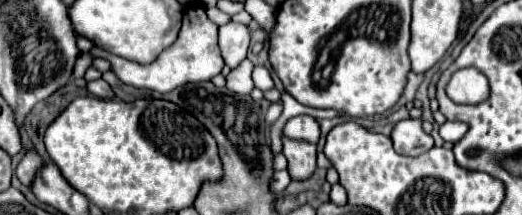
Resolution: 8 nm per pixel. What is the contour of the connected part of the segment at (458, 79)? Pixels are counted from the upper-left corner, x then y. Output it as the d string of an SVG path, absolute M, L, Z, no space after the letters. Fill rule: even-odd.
M477 68L457 70L447 84L447 96L457 104L477 104L483 102L487 94L487 78Z

